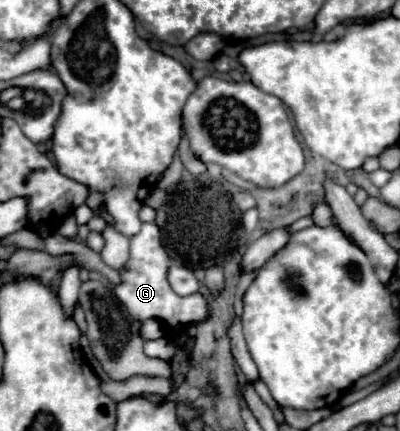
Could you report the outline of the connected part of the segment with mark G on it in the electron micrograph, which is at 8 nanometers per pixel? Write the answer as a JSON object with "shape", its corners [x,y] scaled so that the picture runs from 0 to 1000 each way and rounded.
{"shape":[[[355,520],[355,534],[330,548],[325,557],[325,603],[305,636],[305,659],[285,668],[295,696],[335,729],[335,738],[390,738],[400,742],[420,770],[450,770],[465,756],[515,738],[515,696],[500,682],[475,682],[475,687],[445,687],[415,654],[415,626],[420,626],[420,589],[400,566],[400,543],[395,524],[380,520]]]}

